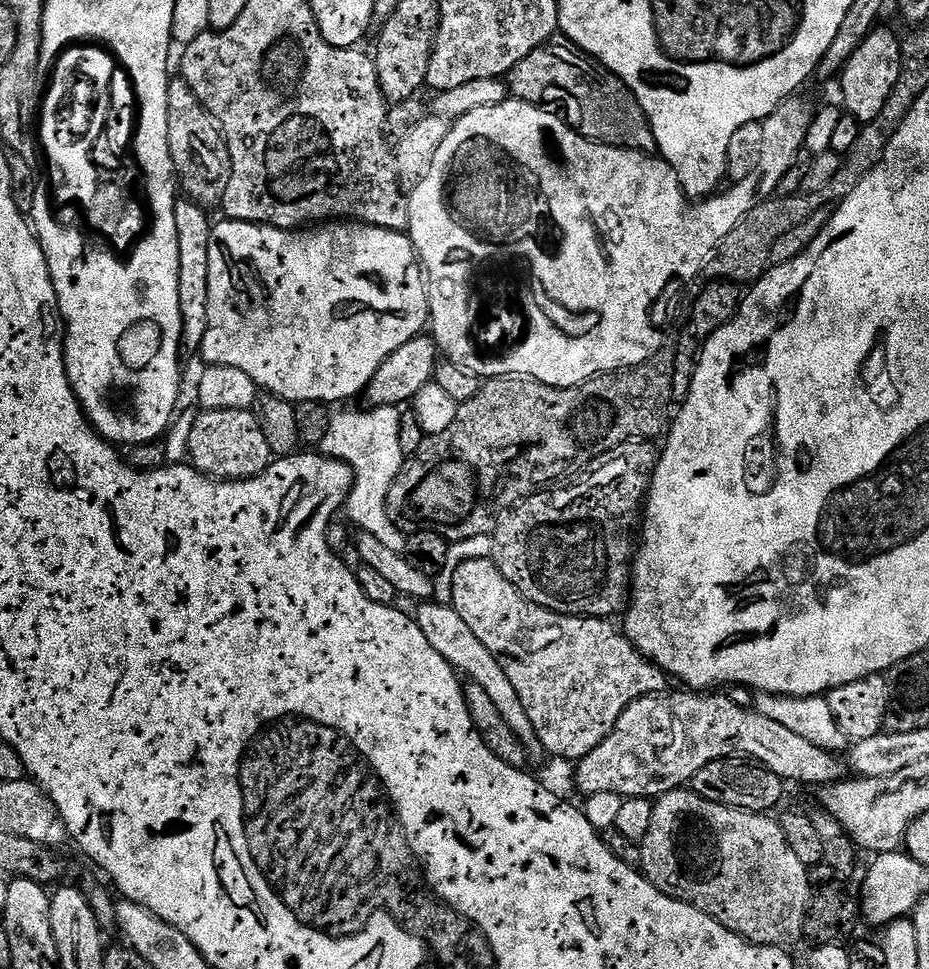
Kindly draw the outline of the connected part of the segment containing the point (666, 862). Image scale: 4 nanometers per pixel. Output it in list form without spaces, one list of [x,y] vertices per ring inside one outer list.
[[[687,787],[676,788],[674,791],[667,792],[664,796],[659,797],[653,803],[652,810],[650,830],[646,830],[646,838],[639,841],[640,849],[642,850],[640,868],[643,876],[658,890],[662,890],[662,894],[702,910],[702,914],[714,918],[719,924],[726,926],[726,930],[738,934],[743,940],[749,940],[752,944],[765,944],[766,946],[787,949],[789,947],[788,944],[801,943],[804,940],[804,923],[808,913],[808,903],[812,897],[812,887],[808,877],[810,868],[809,865],[802,863],[798,859],[798,854],[794,854],[790,842],[786,842],[786,834],[782,830],[779,819],[763,812],[747,812],[734,806],[722,806],[718,802],[710,802]]]

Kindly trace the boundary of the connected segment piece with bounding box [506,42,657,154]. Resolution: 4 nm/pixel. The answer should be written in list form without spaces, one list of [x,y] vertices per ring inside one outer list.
[[[549,42],[542,48],[536,48],[512,68],[506,77],[509,93],[535,108],[559,114],[581,136],[596,144],[629,148],[645,154],[655,153],[654,130],[631,90],[614,73],[581,54],[575,47],[556,43]]]

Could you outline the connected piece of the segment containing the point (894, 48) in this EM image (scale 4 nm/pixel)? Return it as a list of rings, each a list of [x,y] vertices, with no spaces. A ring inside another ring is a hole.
[[[882,26],[873,28],[866,39],[850,54],[849,60],[838,76],[840,92],[844,95],[843,111],[853,116],[861,125],[878,118],[878,114],[882,114],[882,106],[886,106],[898,82],[903,57],[904,50],[899,35],[896,37],[890,29],[882,28]]]

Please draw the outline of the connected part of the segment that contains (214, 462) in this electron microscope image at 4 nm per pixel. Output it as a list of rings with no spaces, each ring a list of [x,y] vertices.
[[[204,410],[197,415],[194,430],[190,430],[188,460],[191,467],[203,476],[211,476],[213,480],[249,480],[252,476],[262,476],[273,459],[270,442],[266,442],[266,434],[262,434],[255,411]]]

